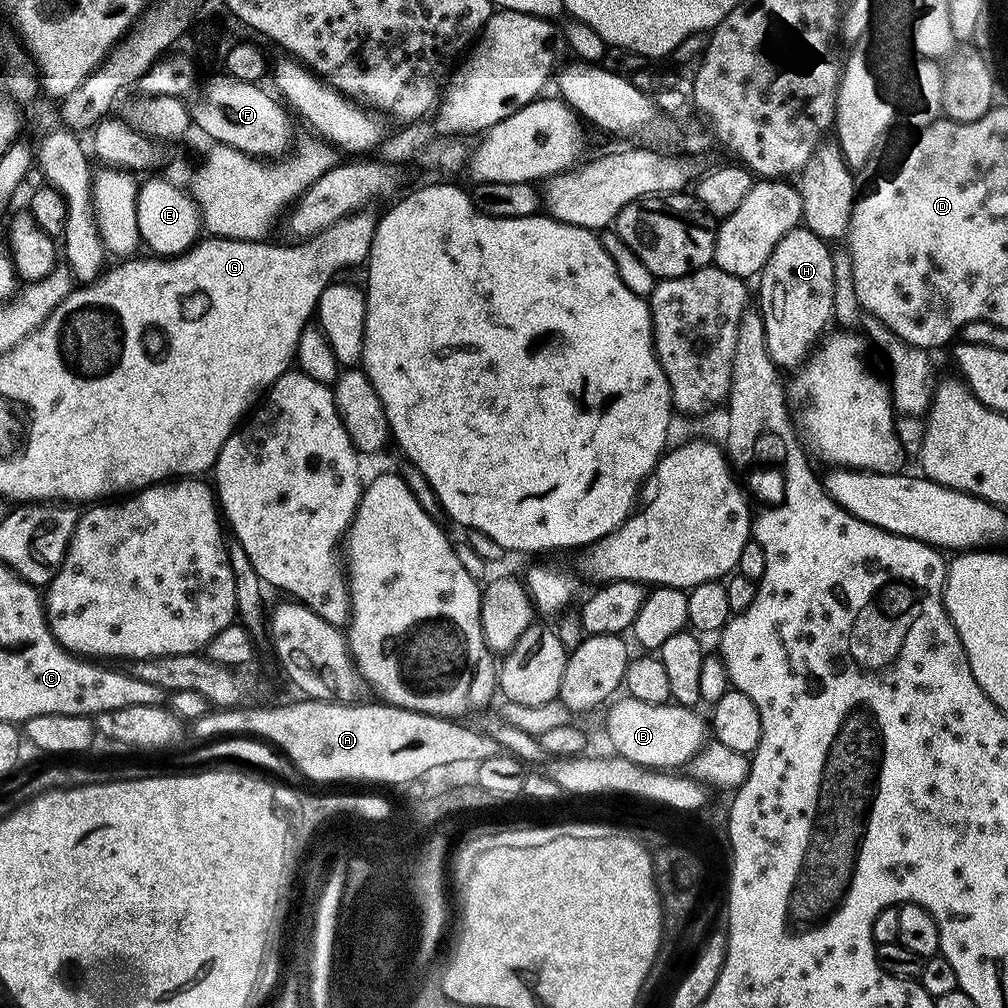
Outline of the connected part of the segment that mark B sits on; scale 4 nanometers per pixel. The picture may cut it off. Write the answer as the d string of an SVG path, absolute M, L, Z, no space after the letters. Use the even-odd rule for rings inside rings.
M630 695L620 699L613 699L607 705L608 717L604 720L615 755L653 770L676 770L679 764L687 765L700 755L705 747L704 739L709 739L710 728L696 708L686 708L675 702L647 704Z

